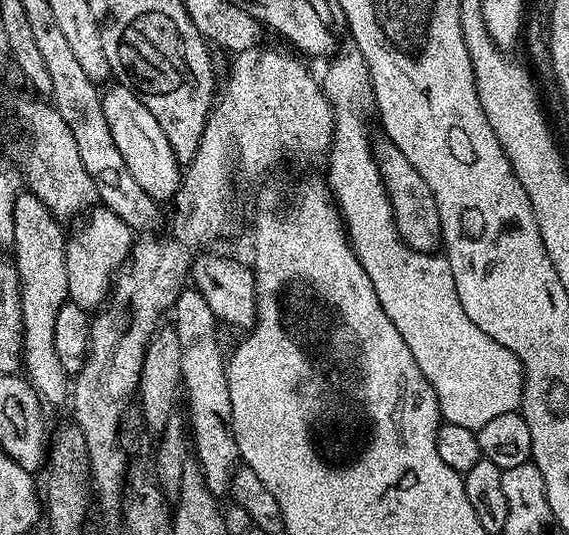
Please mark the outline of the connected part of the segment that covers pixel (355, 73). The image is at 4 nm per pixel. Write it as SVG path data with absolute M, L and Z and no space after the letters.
M349 38L343 40L343 44L342 41L340 44L340 51L327 63L331 64L327 66L326 73L321 73L320 76L322 92L330 100L331 106L334 107L334 141L330 144L328 153L328 161L330 160L329 191L332 193L334 203L338 205L338 211L342 214L342 223L346 225L346 239L353 246L356 258L360 260L360 266L364 266L364 274L368 274L368 278L372 280L372 290L376 290L376 298L380 302L384 314L388 314L388 318L392 320L392 326L396 326L396 330L400 332L400 338L404 338L404 342L408 342L408 350L412 350L412 358L416 358L416 366L420 366L424 378L432 386L432 390L436 394L439 417L445 423L477 430L484 426L484 422L488 422L491 418L497 418L499 414L517 412L521 409L522 363L520 358L516 358L516 354L512 354L512 350L504 350L504 346L500 346L500 342L488 338L488 334L484 334L484 330L480 330L480 326L476 326L476 322L472 322L472 318L468 318L468 314L464 314L464 306L460 306L460 294L456 294L456 278L452 278L452 266L446 260L445 255L435 254L434 252L421 252L412 246L408 246L402 240L394 221L394 211L390 205L390 196L386 192L382 175L378 169L378 163L374 160L370 132L366 129L366 114L374 108L374 87L370 81L370 71L366 65L366 59L362 57L360 50L356 46L356 42Z

